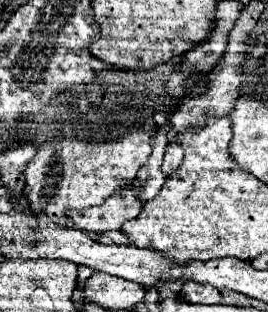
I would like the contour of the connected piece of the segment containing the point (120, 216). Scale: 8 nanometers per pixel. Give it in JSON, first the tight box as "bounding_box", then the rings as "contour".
{"bounding_box":[69,184,141,234],"contour":[[[135,184],[119,190],[117,194],[109,196],[101,206],[91,206],[87,210],[75,212],[69,210],[69,218],[75,224],[75,228],[83,232],[103,234],[109,230],[121,230],[121,226],[127,220],[133,220],[141,212],[141,202],[135,194]]]}

